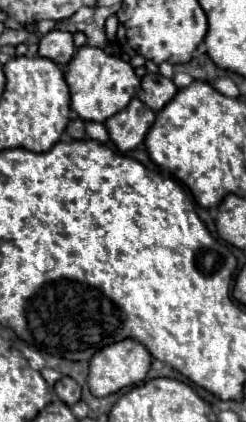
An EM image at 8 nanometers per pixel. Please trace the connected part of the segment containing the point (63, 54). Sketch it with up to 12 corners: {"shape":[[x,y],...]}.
{"shape":[[54,29],[40,39],[40,57],[66,65],[72,33]]}

